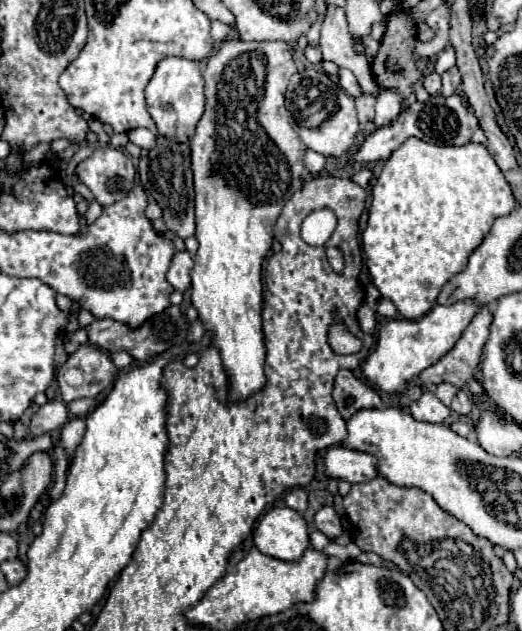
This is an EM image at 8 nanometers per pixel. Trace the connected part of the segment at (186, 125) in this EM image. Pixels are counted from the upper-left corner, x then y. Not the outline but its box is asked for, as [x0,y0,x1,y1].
[145,58,205,142]

